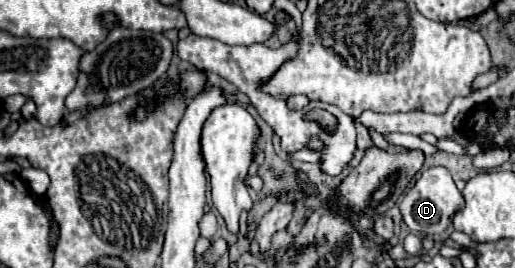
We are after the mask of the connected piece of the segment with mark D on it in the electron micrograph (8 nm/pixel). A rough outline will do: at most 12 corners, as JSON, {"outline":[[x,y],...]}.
{"outline":[[433,166],[405,194],[411,230],[433,236],[465,206],[449,170]]}

